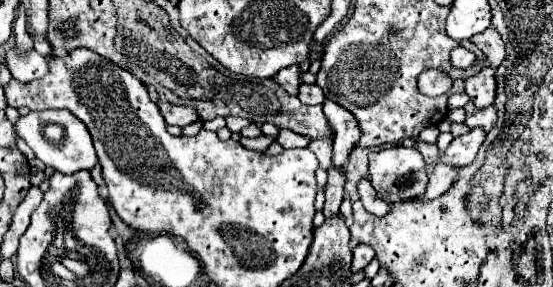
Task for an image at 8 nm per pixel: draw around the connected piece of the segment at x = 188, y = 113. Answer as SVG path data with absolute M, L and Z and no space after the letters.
M158 102L158 108L160 108L166 124L170 124L170 126L184 128L184 126L198 120L196 110L190 106L176 106L176 104L168 104L168 102Z

